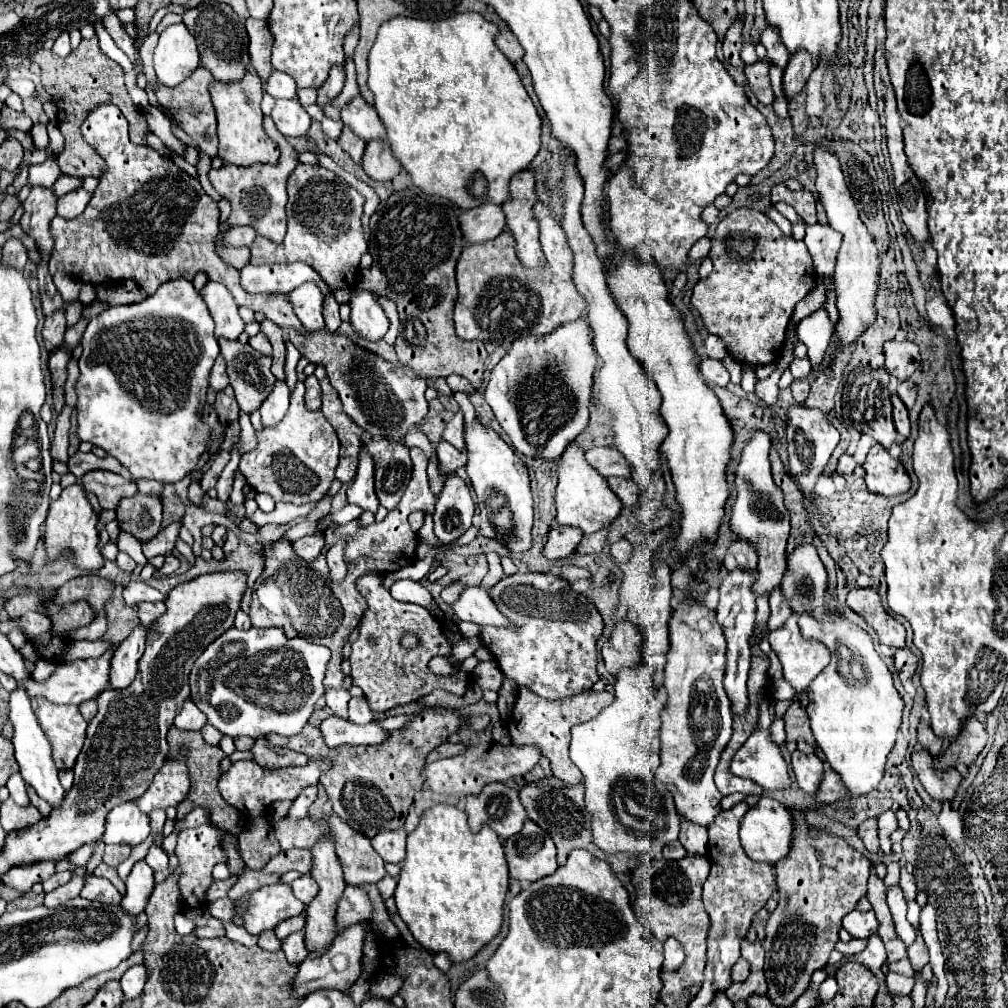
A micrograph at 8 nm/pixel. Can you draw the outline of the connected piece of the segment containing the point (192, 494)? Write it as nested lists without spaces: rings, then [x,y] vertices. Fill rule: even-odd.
[[[194,479],[194,481],[190,483],[190,489],[188,489],[188,499],[190,499],[190,503],[194,503],[194,505],[200,505],[204,495],[206,495],[206,491],[202,489],[202,485],[200,485],[200,479]]]

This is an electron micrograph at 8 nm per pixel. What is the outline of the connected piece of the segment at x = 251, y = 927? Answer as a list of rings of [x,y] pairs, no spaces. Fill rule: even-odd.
[[[280,881],[264,885],[234,901],[234,913],[242,917],[244,929],[252,935],[274,929],[284,919],[300,915],[304,909],[306,905],[292,895],[290,885]]]

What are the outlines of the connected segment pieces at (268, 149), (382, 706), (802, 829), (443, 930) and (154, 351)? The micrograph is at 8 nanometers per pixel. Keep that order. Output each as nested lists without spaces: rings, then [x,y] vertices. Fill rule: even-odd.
[[[246,69],[244,77],[236,83],[222,85],[222,81],[212,81],[210,97],[218,117],[218,157],[232,165],[254,165],[254,163],[276,163],[280,157],[280,149],[274,139],[270,139],[262,127],[262,81],[254,69]]]
[[[370,573],[360,577],[356,583],[360,593],[368,601],[368,609],[362,617],[360,637],[358,641],[352,643],[352,655],[350,655],[352,683],[364,691],[368,705],[374,713],[382,713],[398,705],[408,705],[436,689],[444,689],[462,697],[468,685],[466,673],[458,671],[456,675],[440,677],[430,673],[426,667],[434,655],[450,655],[450,645],[444,637],[444,625],[436,617],[432,617],[428,609],[392,599],[390,591],[382,587],[382,579],[384,575]],[[404,633],[414,633],[418,637],[416,647],[412,649],[402,647]]]
[[[802,811],[792,813],[792,823],[794,833],[790,853],[782,861],[778,861],[778,865],[774,865],[776,885],[780,893],[778,907],[768,917],[766,937],[762,941],[762,947],[766,951],[764,973],[768,981],[768,997],[780,1007],[790,1007],[808,989],[812,971],[822,969],[828,963],[830,953],[838,941],[838,931],[842,929],[842,917],[856,909],[856,903],[866,897],[866,881],[870,875],[870,861],[854,847],[850,847],[846,839],[828,831],[814,829],[812,825],[808,825]]]
[[[448,803],[432,805],[420,815],[418,827],[408,833],[406,859],[402,861],[394,899],[398,901],[398,915],[424,949],[434,953],[446,951],[454,963],[474,957],[474,953],[478,953],[492,937],[496,937],[502,927],[502,905],[506,891],[508,869],[504,845],[490,827],[482,825],[482,829],[474,833],[468,825],[466,811]]]
[[[178,279],[178,281],[168,281],[162,283],[158,287],[158,293],[140,301],[140,303],[132,303],[132,305],[116,305],[116,307],[108,307],[106,311],[102,311],[98,317],[92,317],[84,337],[82,337],[82,357],[78,361],[80,365],[80,379],[76,383],[76,391],[78,391],[78,437],[82,441],[90,441],[96,447],[102,447],[108,451],[108,455],[116,457],[124,467],[130,469],[130,473],[140,479],[140,477],[148,477],[148,479],[158,479],[162,483],[176,483],[180,481],[186,473],[192,473],[192,469],[198,463],[198,457],[202,455],[202,451],[206,449],[208,443],[208,433],[210,429],[202,423],[202,409],[206,403],[206,389],[208,389],[208,375],[210,369],[216,361],[216,357],[220,355],[220,347],[218,341],[214,337],[214,321],[204,321],[204,317],[190,317],[190,301],[200,303],[202,297],[194,291],[192,283],[186,279]]]

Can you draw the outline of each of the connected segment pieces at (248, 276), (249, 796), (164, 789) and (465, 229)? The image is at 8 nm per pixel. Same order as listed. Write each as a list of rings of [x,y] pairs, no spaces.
[[[290,263],[290,265],[246,265],[242,271],[240,283],[248,293],[290,293],[294,287],[314,281],[324,297],[330,297],[330,289],[314,269],[306,263]]]
[[[318,759],[310,761],[304,767],[284,767],[284,769],[264,769],[256,765],[254,761],[236,761],[232,763],[230,771],[224,773],[218,781],[218,791],[222,793],[224,801],[236,807],[246,821],[252,821],[254,817],[266,813],[276,799],[296,799],[298,793],[306,785],[316,785],[320,775],[330,769],[332,761],[330,759]]]
[[[174,757],[170,761],[164,763],[164,767],[154,775],[152,785],[148,787],[148,791],[138,797],[138,807],[144,813],[150,813],[152,807],[176,807],[188,793],[190,789],[190,779],[186,773],[186,765],[184,765],[184,757]]]
[[[480,205],[460,217],[462,233],[470,243],[496,239],[506,227],[506,215],[500,205]]]

